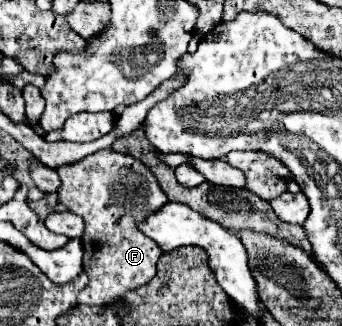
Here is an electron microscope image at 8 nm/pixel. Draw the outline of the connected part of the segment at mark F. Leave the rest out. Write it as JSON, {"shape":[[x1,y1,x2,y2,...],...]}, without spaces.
{"shape":[[106,148,76,164,60,166,58,174,62,180,58,188,58,202,84,220,82,246,88,284,78,294,78,304,112,304,126,292,148,284,156,276,156,262,162,250,154,240,140,232,138,224,168,202,152,170,134,156]]}

